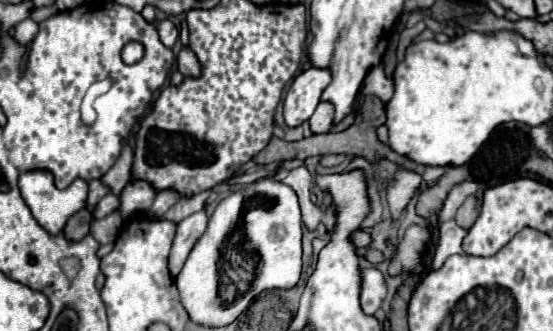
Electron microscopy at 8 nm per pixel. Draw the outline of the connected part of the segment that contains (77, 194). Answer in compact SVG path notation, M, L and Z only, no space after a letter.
M28 169L28 173L20 173L18 185L20 185L20 193L22 193L26 205L30 207L32 215L36 217L36 221L40 221L40 227L52 235L62 233L68 217L86 205L88 183L84 179L76 179L70 187L58 189L52 181L52 173L48 173L46 169Z

